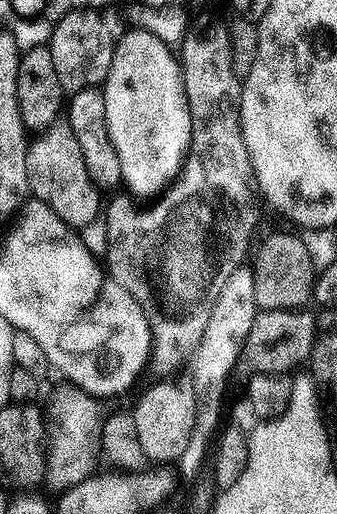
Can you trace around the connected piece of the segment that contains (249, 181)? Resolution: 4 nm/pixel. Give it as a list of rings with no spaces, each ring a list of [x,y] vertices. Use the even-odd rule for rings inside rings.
[[[209,24],[206,28],[199,29],[198,32],[193,32],[193,30],[186,31],[185,36],[182,37],[179,43],[179,59],[181,61],[181,73],[183,74],[183,86],[187,94],[187,106],[191,116],[191,130],[193,131],[189,142],[189,150],[184,163],[180,166],[180,171],[177,172],[172,183],[153,200],[155,201],[154,204],[149,204],[146,208],[140,208],[135,202],[137,200],[129,194],[115,197],[110,204],[108,201],[103,208],[105,240],[109,243],[105,248],[106,261],[104,260],[107,265],[108,275],[116,280],[119,286],[123,286],[123,290],[127,294],[131,294],[131,298],[135,298],[135,302],[139,302],[139,306],[144,310],[149,329],[153,335],[151,364],[154,369],[157,367],[161,374],[176,373],[178,371],[176,368],[184,360],[186,363],[192,357],[193,351],[201,345],[203,330],[207,330],[207,318],[211,318],[211,310],[219,298],[219,290],[223,290],[223,286],[227,286],[227,282],[238,275],[237,267],[244,262],[245,255],[247,255],[246,260],[250,255],[249,243],[253,240],[253,231],[257,228],[257,219],[261,216],[261,208],[263,209],[263,201],[257,190],[257,179],[251,166],[251,154],[247,154],[247,142],[243,142],[243,126],[241,125],[241,85],[243,80],[242,77],[235,74],[233,69],[229,28],[225,24],[224,26],[221,24]]]

